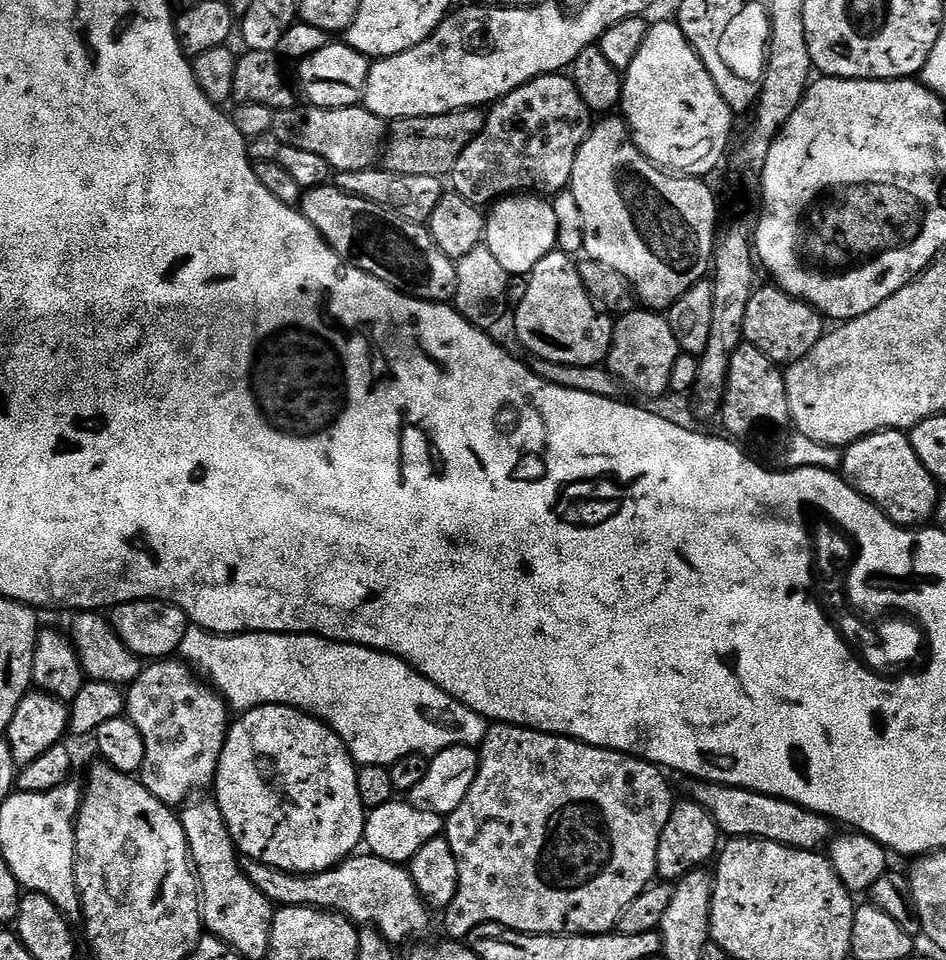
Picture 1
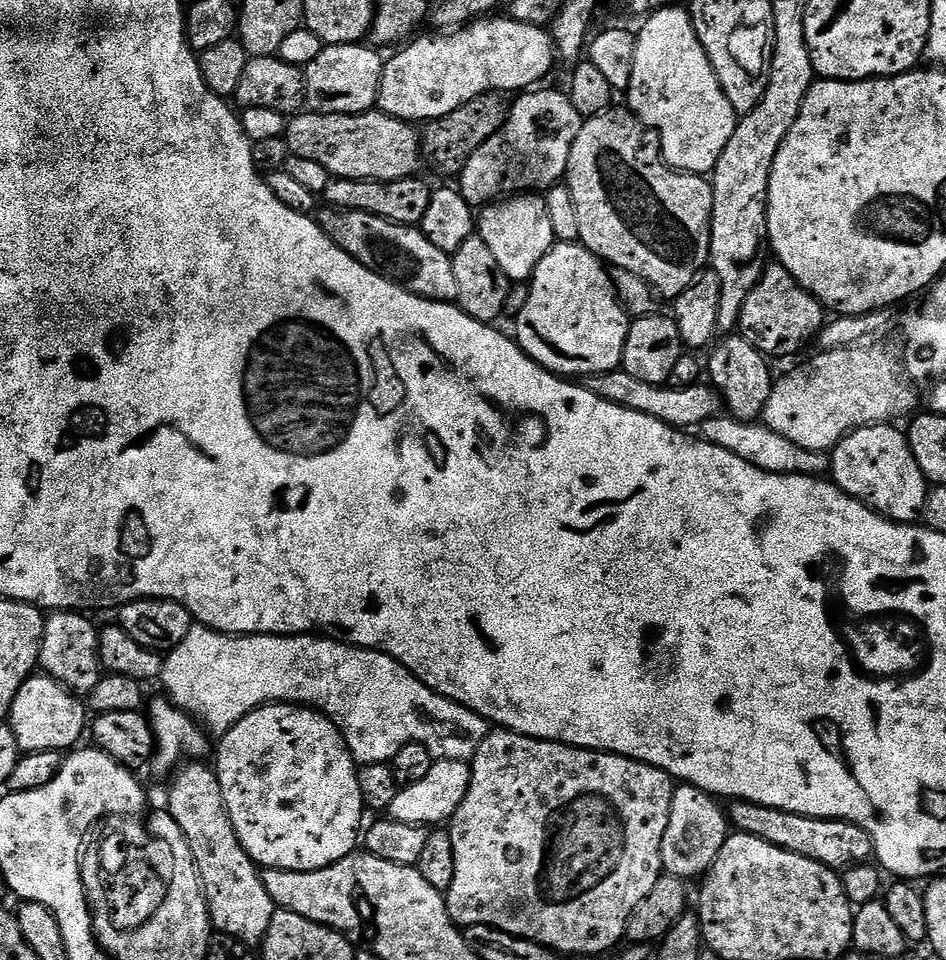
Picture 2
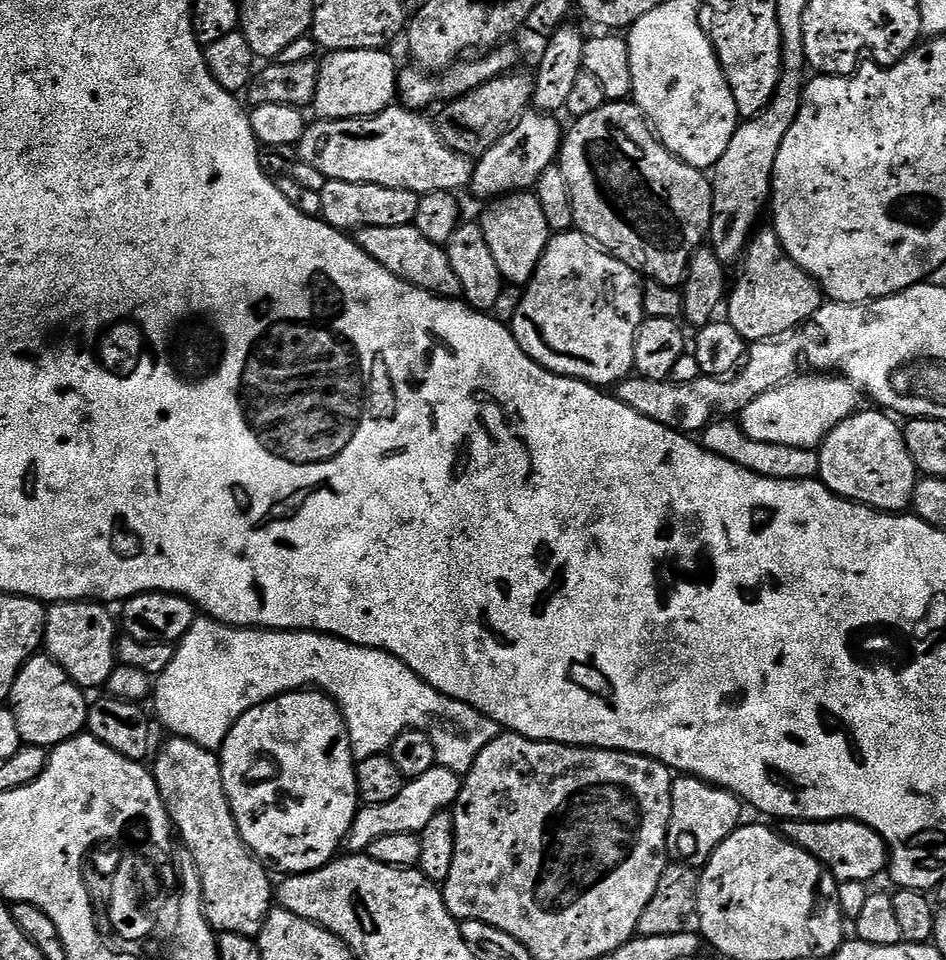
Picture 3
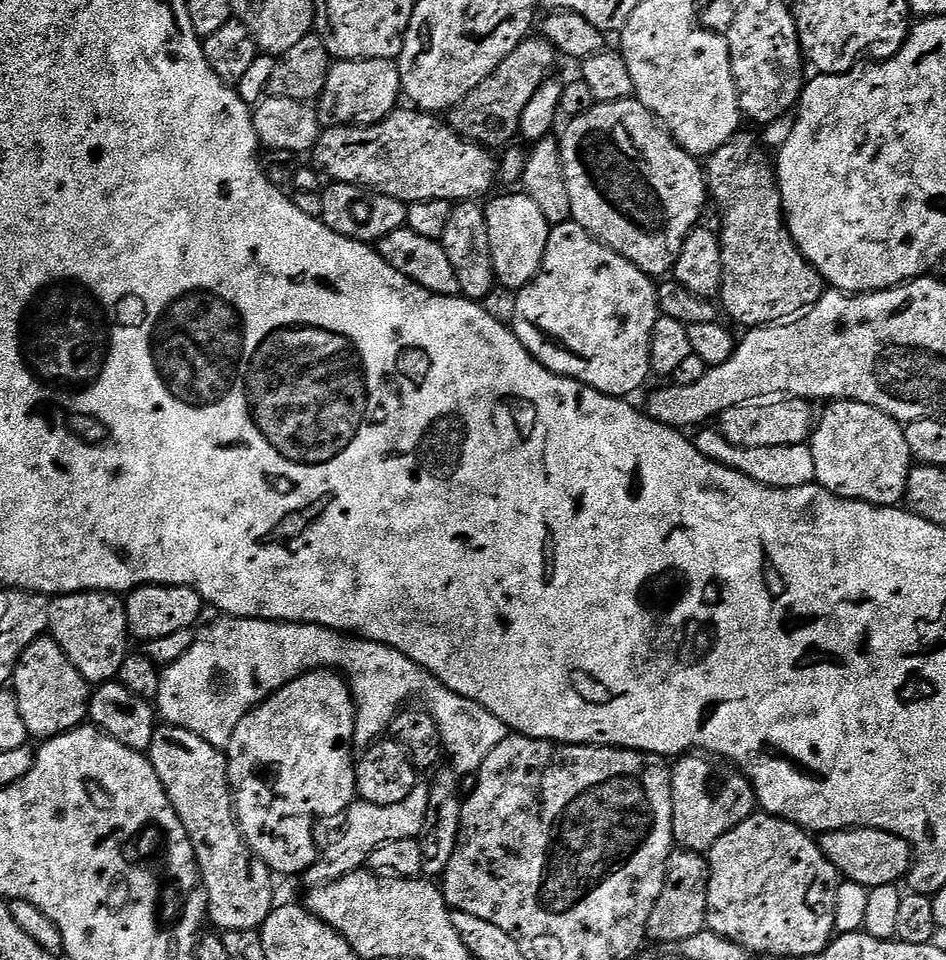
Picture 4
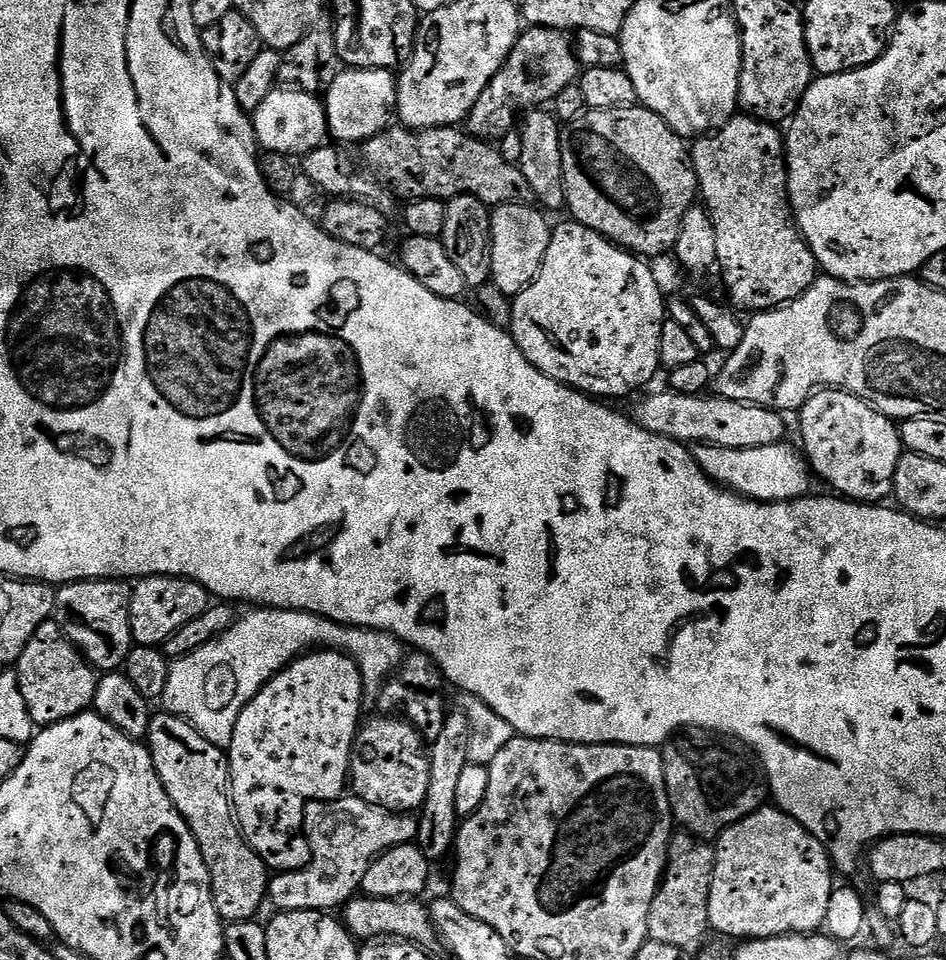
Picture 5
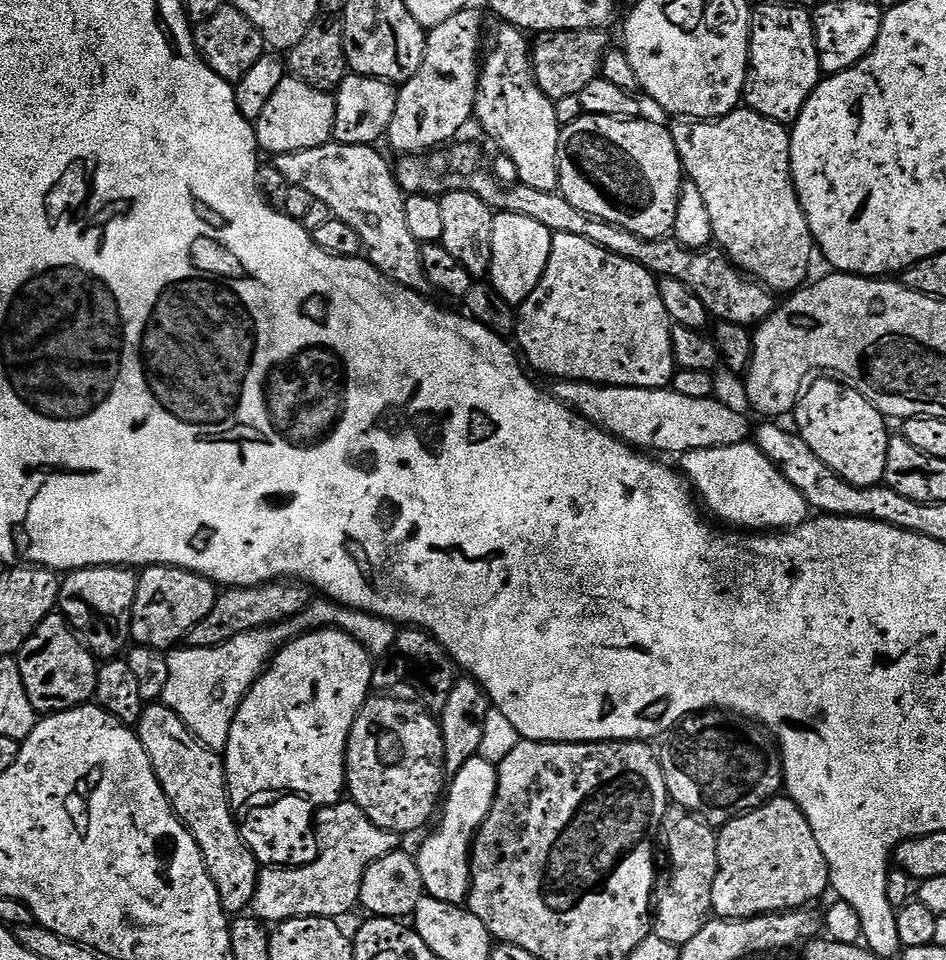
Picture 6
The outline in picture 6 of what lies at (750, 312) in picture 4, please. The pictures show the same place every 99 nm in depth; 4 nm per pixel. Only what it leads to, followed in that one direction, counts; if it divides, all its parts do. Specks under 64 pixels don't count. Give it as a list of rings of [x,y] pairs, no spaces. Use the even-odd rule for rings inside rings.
[[[741,106],[736,111],[731,112],[729,116],[722,116],[719,120],[706,120],[703,122],[692,123],[687,119],[680,118],[671,125],[672,137],[674,138],[674,146],[678,146],[678,154],[681,162],[684,163],[684,175],[694,186],[698,186],[699,192],[702,194],[703,200],[706,202],[706,210],[710,210],[710,222],[712,223],[713,241],[731,258],[733,264],[740,271],[752,277],[754,280],[760,281],[769,292],[773,294],[791,294],[803,287],[808,276],[808,271],[812,268],[812,252],[814,256],[814,241],[812,239],[812,231],[808,225],[806,214],[800,205],[800,199],[796,193],[796,183],[792,177],[792,163],[790,162],[790,142],[792,141],[792,133],[785,125],[778,123],[777,120],[766,118],[762,114],[752,111],[747,106]]]

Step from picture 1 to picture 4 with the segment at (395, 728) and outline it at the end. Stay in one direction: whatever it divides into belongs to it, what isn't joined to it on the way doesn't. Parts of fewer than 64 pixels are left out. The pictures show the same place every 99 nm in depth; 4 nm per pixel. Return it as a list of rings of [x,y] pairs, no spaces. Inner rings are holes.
[[[226,615],[216,619],[220,620],[212,620],[204,629],[196,632],[196,641],[190,650],[186,650],[186,654],[182,654],[182,658],[178,658],[178,662],[167,665],[161,671],[158,694],[154,701],[159,719],[164,724],[190,730],[215,748],[227,749],[238,722],[242,722],[244,715],[257,704],[273,696],[278,689],[285,688],[294,678],[321,670],[335,670],[348,682],[352,700],[356,704],[354,744],[357,749],[363,750],[381,739],[392,725],[397,712],[407,705],[404,703],[415,696],[424,703],[421,705],[431,714],[434,722],[438,722],[447,759],[452,759],[451,771],[461,777],[471,777],[479,772],[482,762],[490,758],[490,750],[494,750],[498,742],[510,735],[510,729],[501,720],[494,718],[490,710],[478,706],[478,702],[470,698],[462,698],[462,694],[454,694],[454,690],[445,686],[437,676],[431,676],[422,666],[406,658],[406,654],[385,644],[362,640],[351,634],[336,632],[332,628],[323,628],[321,624],[281,624],[279,620],[247,620]]]

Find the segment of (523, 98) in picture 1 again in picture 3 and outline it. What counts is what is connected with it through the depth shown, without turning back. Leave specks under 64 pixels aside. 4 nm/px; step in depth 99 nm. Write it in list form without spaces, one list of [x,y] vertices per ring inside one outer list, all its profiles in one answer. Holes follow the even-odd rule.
[[[529,110],[484,156],[475,161],[470,192],[483,202],[491,202],[513,192],[535,189],[538,178],[557,163],[562,143],[562,127],[555,115]]]

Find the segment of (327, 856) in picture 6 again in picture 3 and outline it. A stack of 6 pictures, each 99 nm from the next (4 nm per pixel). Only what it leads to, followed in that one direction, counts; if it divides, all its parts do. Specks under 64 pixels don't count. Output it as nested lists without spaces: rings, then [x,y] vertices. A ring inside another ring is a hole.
[[[439,766],[426,770],[422,778],[407,781],[398,798],[390,798],[390,802],[370,804],[361,807],[356,813],[352,829],[348,832],[346,848],[352,854],[367,853],[370,842],[382,838],[386,834],[419,834],[426,826],[430,826],[430,818],[439,812],[447,812],[453,807],[460,793],[461,777],[448,768]]]

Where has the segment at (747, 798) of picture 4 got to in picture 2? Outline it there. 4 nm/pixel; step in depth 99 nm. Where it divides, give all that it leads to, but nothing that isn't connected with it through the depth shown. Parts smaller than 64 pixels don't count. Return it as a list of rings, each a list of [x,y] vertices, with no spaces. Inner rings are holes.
[[[681,783],[673,791],[670,806],[670,822],[666,822],[666,834],[662,838],[663,871],[681,880],[691,881],[691,876],[703,877],[718,858],[722,846],[730,835],[730,820],[720,809],[721,801],[710,792]]]

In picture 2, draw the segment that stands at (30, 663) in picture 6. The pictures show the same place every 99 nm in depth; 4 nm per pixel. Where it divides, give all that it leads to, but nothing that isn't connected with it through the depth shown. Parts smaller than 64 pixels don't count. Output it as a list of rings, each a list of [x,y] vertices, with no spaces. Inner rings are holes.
[[[33,674],[22,682],[8,715],[8,724],[14,730],[14,738],[18,738],[21,753],[42,750],[63,753],[81,743],[80,735],[83,732],[85,735],[90,724],[90,712],[79,695],[59,684],[54,677]]]

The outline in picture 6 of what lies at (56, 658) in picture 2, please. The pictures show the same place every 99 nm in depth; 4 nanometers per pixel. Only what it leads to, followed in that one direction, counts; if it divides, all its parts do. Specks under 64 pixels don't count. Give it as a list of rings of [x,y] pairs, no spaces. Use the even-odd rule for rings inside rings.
[[[80,568],[63,577],[59,611],[68,617],[68,623],[77,636],[101,661],[119,657],[129,647],[132,607],[139,581],[139,575],[131,568]]]

